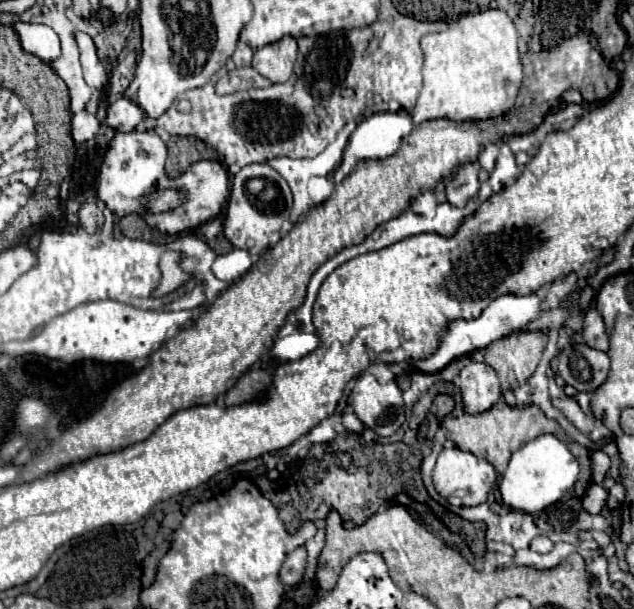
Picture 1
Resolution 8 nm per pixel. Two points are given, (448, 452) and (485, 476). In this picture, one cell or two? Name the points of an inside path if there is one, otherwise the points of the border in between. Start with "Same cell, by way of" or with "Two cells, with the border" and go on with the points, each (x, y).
Same cell, by way of (478, 474)

